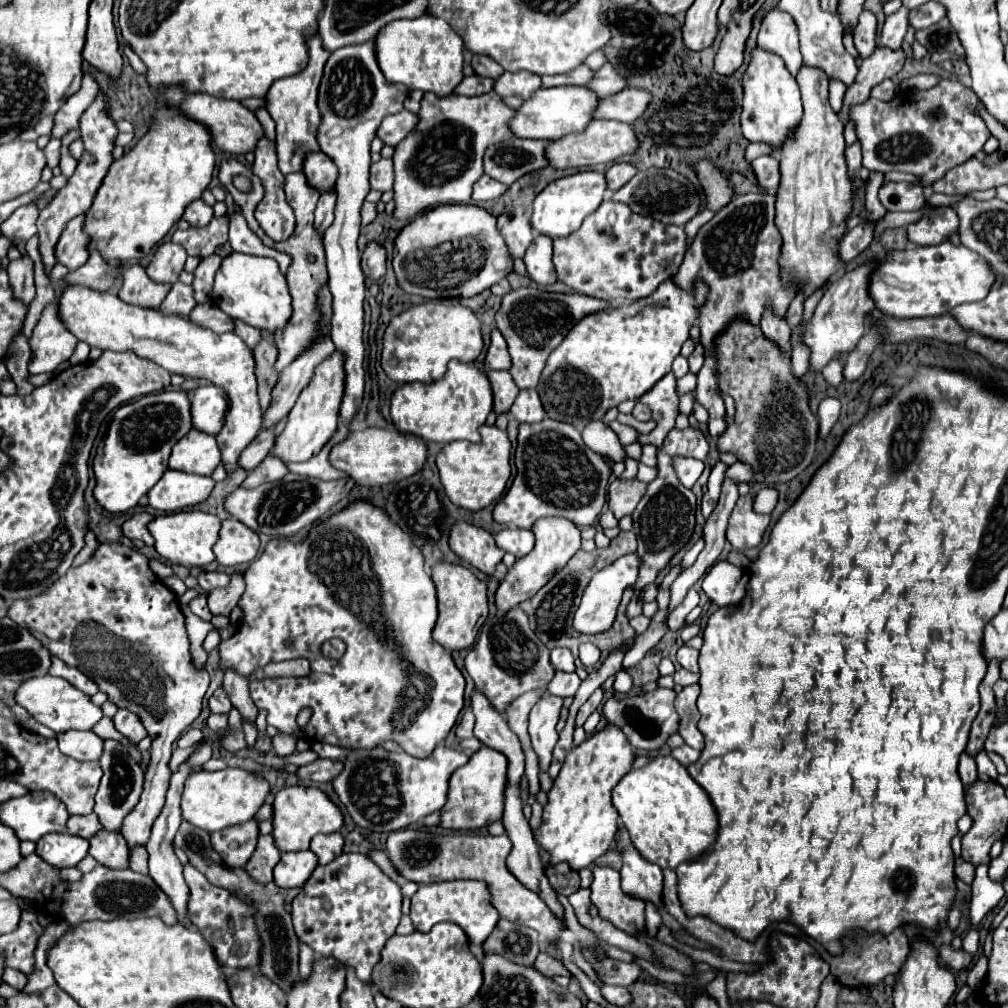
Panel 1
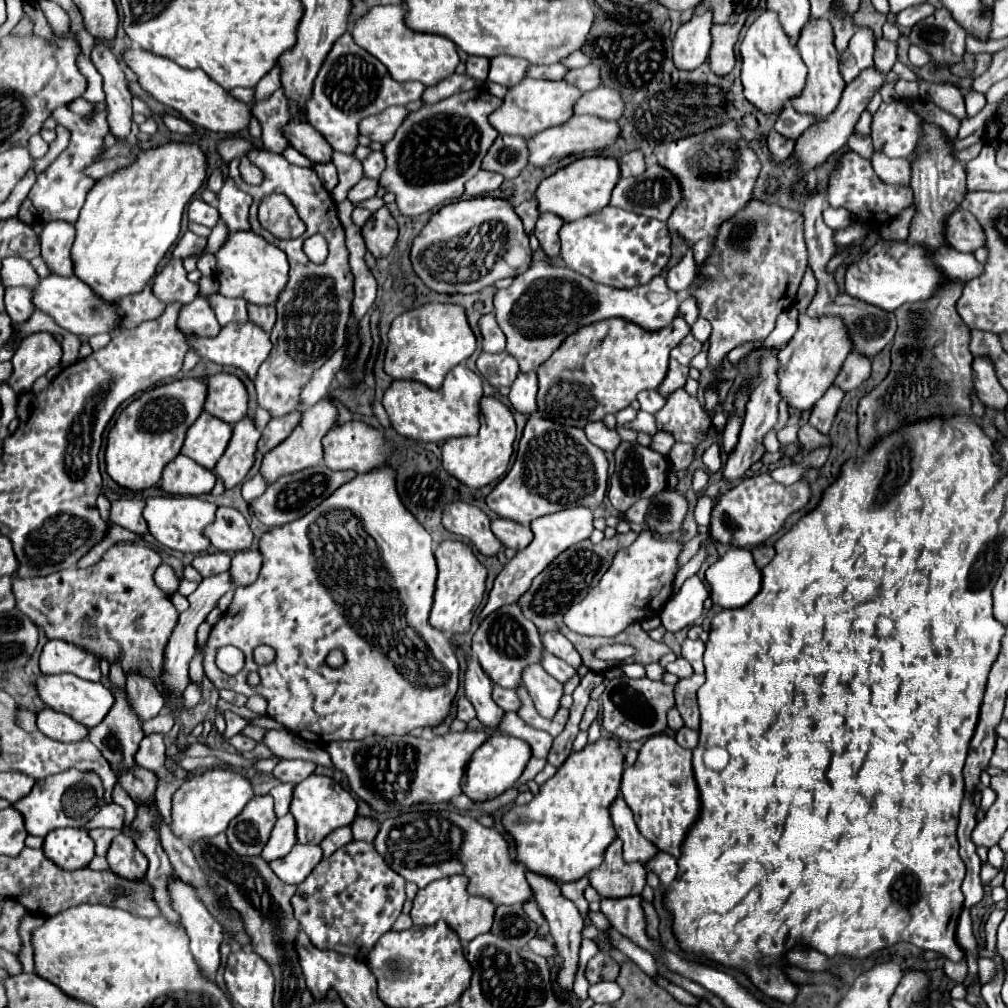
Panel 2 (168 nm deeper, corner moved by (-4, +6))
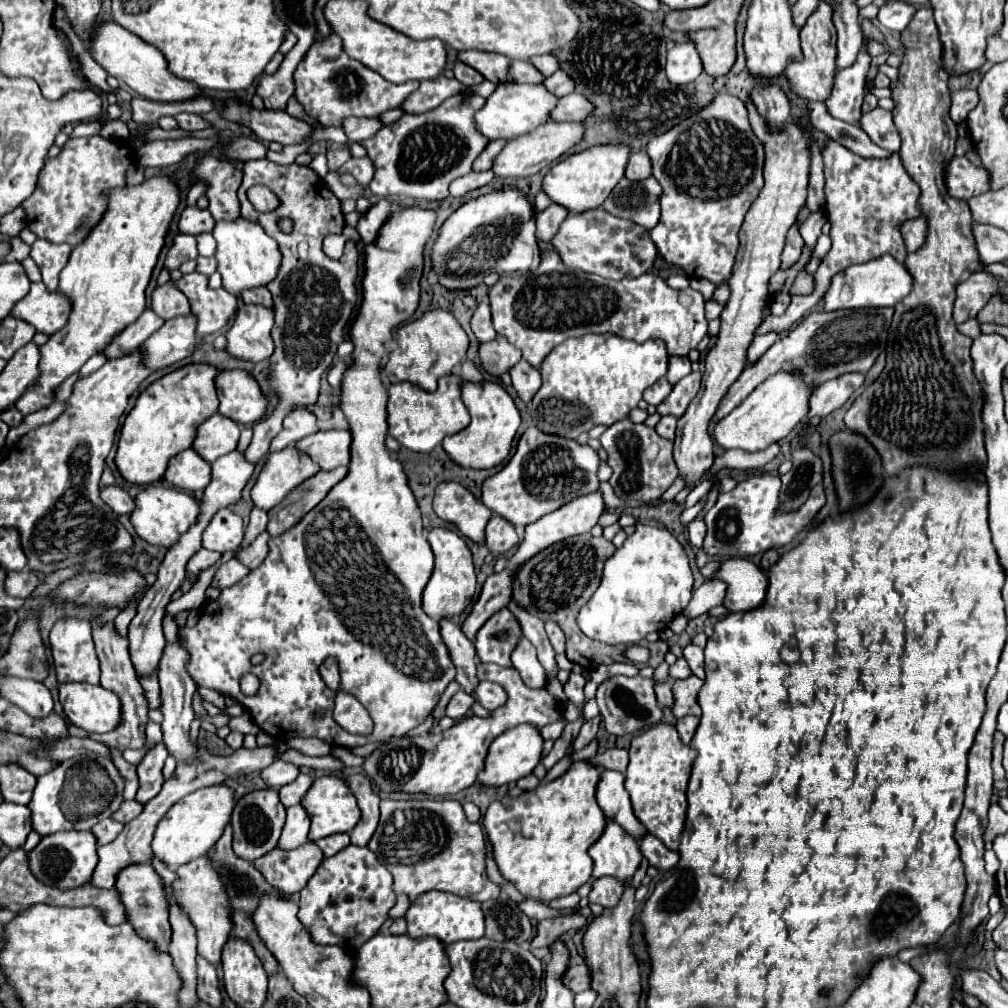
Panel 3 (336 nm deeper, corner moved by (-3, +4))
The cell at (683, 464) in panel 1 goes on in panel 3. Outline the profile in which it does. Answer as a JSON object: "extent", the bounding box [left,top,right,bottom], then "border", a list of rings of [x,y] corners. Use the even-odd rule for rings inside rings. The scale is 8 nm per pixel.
{"extent":[666,357,690,385],"border":[[[670,357],[670,365],[668,365],[668,373],[666,373],[666,379],[668,379],[670,385],[676,385],[688,373],[690,373],[690,361],[688,361],[688,357],[684,357],[684,359]]]}

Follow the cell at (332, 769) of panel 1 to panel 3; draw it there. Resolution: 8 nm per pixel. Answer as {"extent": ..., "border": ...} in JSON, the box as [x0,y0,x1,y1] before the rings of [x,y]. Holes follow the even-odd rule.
{"extent":[260,759,300,789],"border":[[[276,759],[272,765],[268,765],[264,771],[260,771],[264,783],[268,783],[272,789],[280,789],[282,785],[292,783],[300,775],[300,767],[286,763],[282,759]]]}

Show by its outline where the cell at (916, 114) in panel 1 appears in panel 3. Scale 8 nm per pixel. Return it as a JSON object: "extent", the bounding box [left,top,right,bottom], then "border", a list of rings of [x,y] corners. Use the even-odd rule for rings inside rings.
{"extent":[862,107,900,153],"border":[[[876,107],[874,111],[864,113],[862,129],[872,137],[874,143],[878,143],[878,147],[888,149],[892,153],[900,151],[900,133],[898,133],[898,127],[894,125],[890,111]]]}

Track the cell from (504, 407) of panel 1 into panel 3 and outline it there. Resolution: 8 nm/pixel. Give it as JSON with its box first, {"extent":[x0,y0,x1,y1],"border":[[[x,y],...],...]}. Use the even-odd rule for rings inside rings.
{"extent":[480,335,520,379],"border":[[[498,335],[496,341],[480,345],[480,361],[482,373],[490,375],[492,379],[500,379],[520,361],[520,351]]]}

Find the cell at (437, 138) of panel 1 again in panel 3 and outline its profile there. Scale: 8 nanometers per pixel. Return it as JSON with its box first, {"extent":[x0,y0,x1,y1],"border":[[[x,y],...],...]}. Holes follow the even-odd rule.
{"extent":[362,93,488,201],"border":[[[464,93],[464,95],[454,95],[446,99],[442,105],[438,105],[432,111],[426,113],[404,113],[396,123],[386,125],[380,129],[380,135],[376,139],[368,139],[368,143],[362,143],[368,151],[368,157],[376,165],[376,175],[368,189],[376,197],[408,197],[414,201],[444,201],[450,197],[450,183],[458,177],[464,177],[472,171],[474,159],[484,151],[488,145],[488,139],[476,129],[474,123],[474,113],[484,107],[486,99],[474,93]]]}

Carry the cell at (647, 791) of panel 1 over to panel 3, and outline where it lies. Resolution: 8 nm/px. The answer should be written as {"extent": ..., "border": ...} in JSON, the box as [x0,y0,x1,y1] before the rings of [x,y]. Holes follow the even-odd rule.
{"extent":[624,725,696,851],"border":[[[656,725],[646,733],[632,739],[630,765],[626,771],[624,787],[630,793],[634,815],[648,829],[650,835],[658,837],[670,851],[678,851],[678,839],[686,821],[686,785],[690,779],[692,761],[696,751],[684,745],[672,725]]]}

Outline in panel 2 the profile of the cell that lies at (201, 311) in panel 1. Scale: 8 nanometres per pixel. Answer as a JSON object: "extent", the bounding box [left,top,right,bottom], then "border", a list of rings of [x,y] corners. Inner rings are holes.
{"extent":[177,297,221,337],"border":[[[201,297],[181,307],[177,327],[183,335],[195,337],[215,337],[221,331],[221,325],[215,321],[215,313],[209,307],[209,301]]]}

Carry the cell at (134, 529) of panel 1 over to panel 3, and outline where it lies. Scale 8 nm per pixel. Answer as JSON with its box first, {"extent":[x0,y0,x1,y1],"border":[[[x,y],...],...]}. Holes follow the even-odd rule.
{"extent":[100,485,136,517],"border":[[[116,485],[102,489],[100,497],[102,497],[102,501],[104,501],[118,517],[122,517],[122,515],[132,515],[132,511],[136,509],[134,499],[132,499],[124,489],[120,489],[120,487],[116,487]]]}

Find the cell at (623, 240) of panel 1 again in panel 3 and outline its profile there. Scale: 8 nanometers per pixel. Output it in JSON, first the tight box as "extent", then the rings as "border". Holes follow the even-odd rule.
{"extent":[552,207,658,279],"border":[[[602,207],[584,213],[570,213],[552,239],[554,249],[560,253],[568,269],[580,269],[584,273],[596,273],[606,279],[632,279],[648,273],[654,265],[658,251],[650,239],[650,231],[630,219],[618,219]]]}

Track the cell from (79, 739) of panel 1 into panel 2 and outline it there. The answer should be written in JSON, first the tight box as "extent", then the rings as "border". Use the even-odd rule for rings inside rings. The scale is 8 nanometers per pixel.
{"extent":[37,707,89,741],"border":[[[49,707],[39,709],[37,713],[37,727],[41,733],[45,733],[47,737],[53,737],[57,741],[81,741],[89,735],[89,729],[77,721],[73,721],[69,715],[65,713],[57,713]]]}

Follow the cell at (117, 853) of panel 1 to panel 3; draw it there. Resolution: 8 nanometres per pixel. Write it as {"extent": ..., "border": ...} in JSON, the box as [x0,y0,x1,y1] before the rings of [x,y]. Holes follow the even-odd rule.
{"extent":[116,865,170,951],"border":[[[128,865],[118,873],[116,879],[116,891],[120,893],[122,903],[128,909],[128,923],[136,925],[136,931],[152,939],[158,949],[168,951],[168,939],[170,939],[170,923],[168,923],[168,903],[164,899],[164,889],[162,889],[162,879],[154,873],[150,865]]]}

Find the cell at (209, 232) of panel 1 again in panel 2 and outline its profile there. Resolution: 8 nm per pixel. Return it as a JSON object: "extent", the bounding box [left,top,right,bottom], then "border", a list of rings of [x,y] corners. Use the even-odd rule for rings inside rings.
{"extent":[173,231,207,259],"border":[[[187,231],[187,233],[177,241],[177,245],[175,245],[175,249],[173,249],[173,257],[175,257],[175,259],[187,259],[187,257],[191,257],[191,255],[195,255],[195,253],[201,253],[201,251],[205,249],[205,245],[207,245],[207,239],[205,239],[205,237],[197,237],[197,235],[193,235],[191,231]]]}

